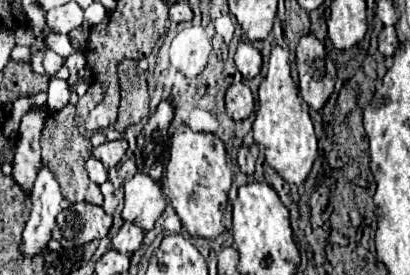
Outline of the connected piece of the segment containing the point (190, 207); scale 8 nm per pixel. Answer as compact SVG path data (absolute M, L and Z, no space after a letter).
M178 126L172 134L170 162L166 166L170 202L182 220L182 226L192 238L216 238L224 232L222 214L232 184L232 174L226 164L224 142L216 134L194 132L190 126Z

